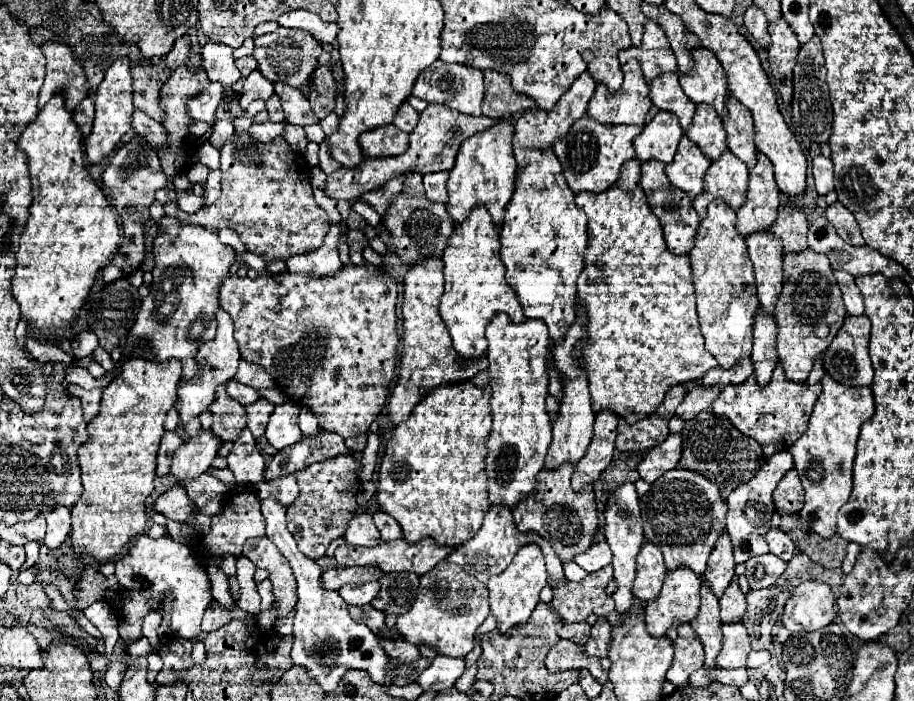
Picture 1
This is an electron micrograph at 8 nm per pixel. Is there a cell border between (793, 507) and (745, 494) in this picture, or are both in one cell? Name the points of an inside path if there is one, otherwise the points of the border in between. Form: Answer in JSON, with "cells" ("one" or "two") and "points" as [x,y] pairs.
{"cells":"two","points":[[775,511],[773,502],[774,491],[782,477],[793,468]]}

